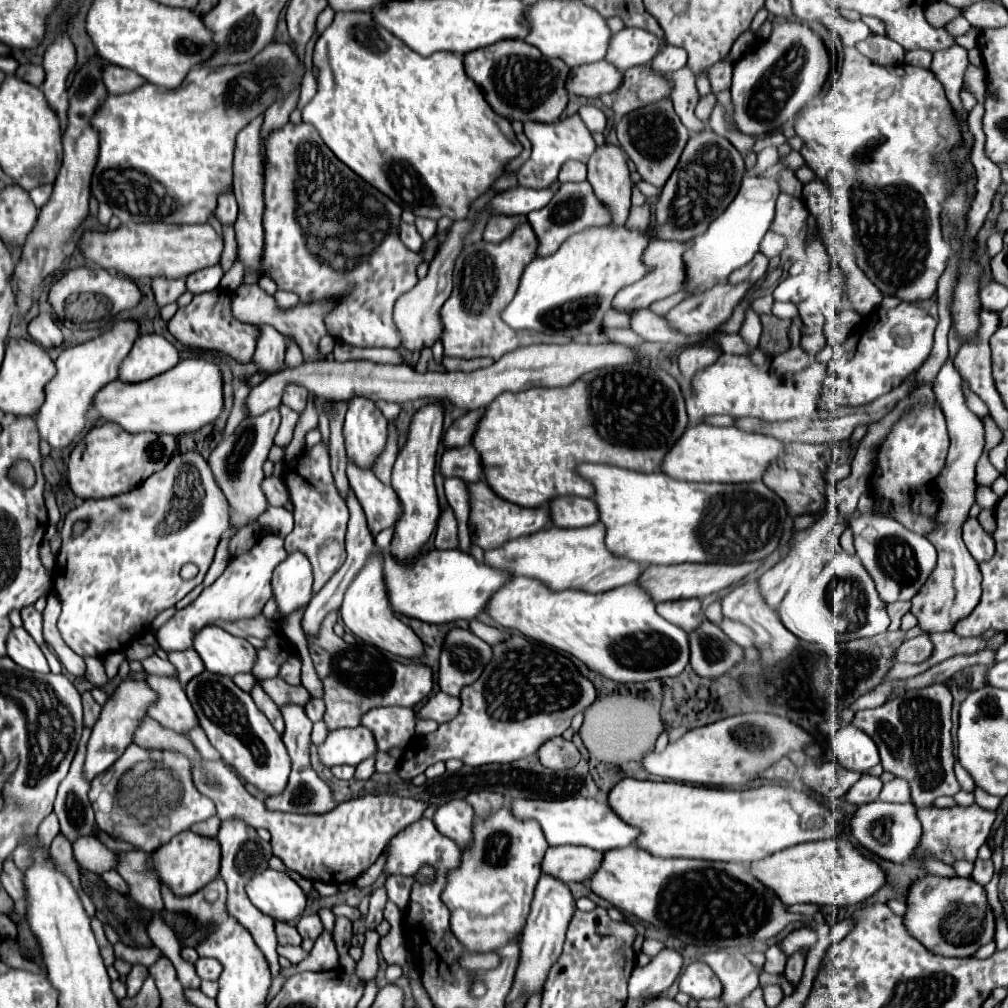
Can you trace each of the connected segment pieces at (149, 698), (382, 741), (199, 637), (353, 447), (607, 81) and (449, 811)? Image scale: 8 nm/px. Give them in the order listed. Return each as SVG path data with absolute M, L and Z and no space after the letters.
M124 680L108 698L108 702L102 706L102 714L98 722L92 728L92 736L88 740L88 754L86 754L86 764L84 764L84 774L88 780L92 780L96 774L108 770L126 750L130 738L134 736L134 730L138 730L138 722L146 718L146 710L154 706L158 700L158 694L148 688L146 680Z
M374 708L362 716L362 726L374 732L378 750L406 748L414 738L414 710L410 708Z
M220 626L202 628L194 636L194 648L200 654L200 658L204 660L206 670L216 672L216 674L224 674L224 676L230 676L230 678L240 674L240 672L252 672L252 666L256 662L256 648L248 640L242 640L242 638L236 638L236 636L228 634Z
M352 398L344 420L344 438L348 458L354 460L354 466L372 470L378 454L386 448L388 420L372 400Z
M606 60L586 64L586 66L574 66L570 68L570 78L566 80L568 94L596 98L600 94L614 92L622 82L622 74Z
M450 800L442 804L434 814L436 828L444 836L454 840L460 850L472 838L472 822L474 822L474 810L466 800Z

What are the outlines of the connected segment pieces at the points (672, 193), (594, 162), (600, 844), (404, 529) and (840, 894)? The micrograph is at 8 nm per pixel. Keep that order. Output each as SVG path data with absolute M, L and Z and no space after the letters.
M710 126L702 134L692 134L680 156L678 166L666 180L656 204L656 236L660 240L692 240L706 232L710 222L718 218L734 200L744 178L742 154Z
M614 144L598 146L588 160L588 182L596 196L610 208L616 226L626 224L630 208L632 180L626 160L624 150Z
M568 798L568 800L512 800L510 810L514 810L516 818L536 820L542 826L544 838L550 846L560 844L576 844L588 846L598 852L632 846L638 830L622 822L606 802L598 802L594 798Z
M432 402L418 408L408 426L408 440L398 452L394 470L392 470L392 488L396 490L402 502L402 516L394 526L394 540L390 546L390 554L398 560L412 560L420 554L424 542L436 528L440 518L440 506L434 488L434 468L436 468L436 450L442 438L442 422L444 422L444 404Z
M842 836L826 838L822 842L804 842L804 844L780 850L778 854L770 854L770 858L762 858L758 862L752 862L750 874L754 874L754 878L758 878L758 882L762 882L764 886L770 886L770 890L774 890L774 894L778 894L778 898L782 898L782 902L786 902L786 906L806 904L806 902L810 902L810 904L834 904L834 906L858 904L858 902L866 900L868 896L872 896L874 892L878 892L880 888L886 886L886 876L878 868L878 864L864 858Z

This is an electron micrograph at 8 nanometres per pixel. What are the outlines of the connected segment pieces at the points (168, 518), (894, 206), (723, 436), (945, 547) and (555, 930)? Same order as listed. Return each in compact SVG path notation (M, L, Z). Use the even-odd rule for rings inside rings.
M200 452L176 454L166 464L166 470L154 472L150 478L146 478L146 482L142 482L142 486L126 494L104 500L82 500L66 514L64 526L60 530L62 548L52 572L54 594L62 602L58 630L64 642L80 656L102 658L110 652L124 652L124 646L140 638L162 610L172 608L192 588L202 584L204 574L212 564L220 536L230 528L228 510L230 506L226 506L226 498L222 490L218 490L214 474ZM178 484L192 484L192 514L186 514L188 506L182 504L182 498L176 498ZM80 518L88 518L90 526L82 536L72 538L72 526ZM186 562L194 562L198 566L198 574L192 578L192 582L180 578L180 568Z
M844 48L844 62L842 62L842 68L840 68L840 78L836 80L836 84L830 88L830 92L824 96L824 100L818 106L800 110L794 130L804 140L800 154L806 160L806 166L818 178L828 182L828 186L832 190L832 198L834 198L832 200L832 222L834 222L834 228L838 230L838 234L842 236L844 244L852 246L858 268L870 278L870 282L874 286L880 288L882 294L898 296L904 302L930 300L936 294L938 280L940 280L942 272L946 270L946 262L950 258L950 246L944 242L942 230L940 230L940 202L948 196L948 182L952 178L947 174L942 174L942 171L946 170L946 166L936 162L935 158L936 154L944 152L946 148L952 148L960 140L960 133L956 130L956 126L950 118L950 102L944 94L944 86L940 84L940 80L930 70L916 68L916 66L910 66L910 64L878 66L878 64L870 62L866 56L862 56L856 48Z
M708 424L688 426L682 438L676 442L674 450L666 452L666 462L662 462L660 472L686 482L754 482L762 480L766 464L774 462L782 454L782 442L764 434L744 432L736 426L718 428Z
M946 360L946 364L940 368L940 372L932 384L932 392L936 398L944 398L944 416L948 422L948 434L954 434L954 438L950 440L950 452L948 452L946 466L944 466L942 474L936 478L936 486L942 494L942 506L940 506L938 514L934 516L934 518L938 518L938 530L928 534L930 542L938 550L938 564L932 570L930 578L924 582L922 590L918 590L918 594L910 600L910 604L912 604L910 612L918 618L920 628L928 634L952 630L952 626L960 618L968 616L980 600L980 582L982 582L978 562L966 550L962 536L960 536L960 528L962 528L962 522L968 518L970 506L976 502L974 466L976 466L976 462L982 454L982 448L984 448L984 424L966 406L962 378L956 372L952 360Z
M544 874L538 880L532 908L526 918L526 930L522 932L522 942L520 942L520 964L516 968L516 978L514 978L512 990L506 998L506 1006L510 1006L510 1002L516 1002L520 996L526 996L526 1000L528 1000L532 994L542 990L542 986L546 982L546 974L550 972L550 966L554 966L554 962L558 960L558 956L562 952L564 934L566 934L566 928L568 928L568 922L570 922L574 910L576 910L574 898L572 898L568 886L560 880Z

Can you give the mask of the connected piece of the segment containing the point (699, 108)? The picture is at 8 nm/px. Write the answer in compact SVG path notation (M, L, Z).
M710 93L705 97L700 97L695 108L695 115L704 122L708 121L715 103L716 96L713 93Z

